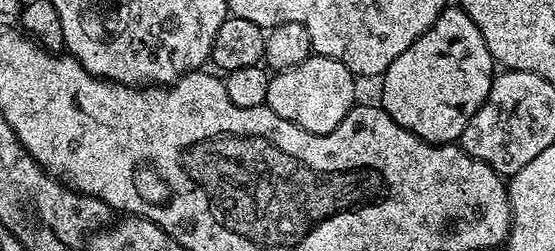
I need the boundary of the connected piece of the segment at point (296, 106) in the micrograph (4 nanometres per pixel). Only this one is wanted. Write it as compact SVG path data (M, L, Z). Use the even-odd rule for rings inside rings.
M312 53L298 65L272 75L270 89L266 89L266 105L278 113L278 117L315 135L325 135L338 129L352 108L357 106L356 83L357 76L346 69L342 61Z

